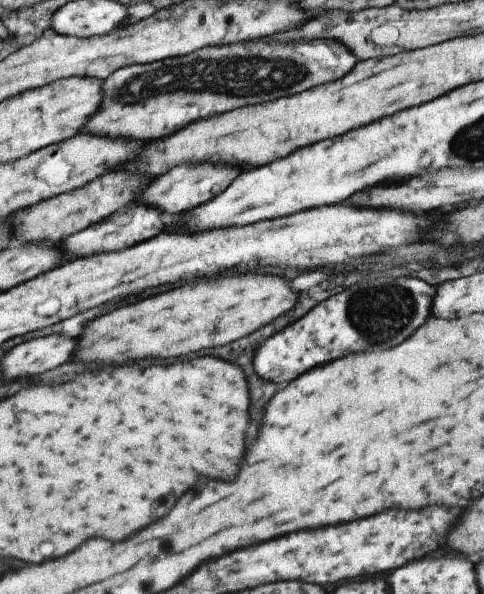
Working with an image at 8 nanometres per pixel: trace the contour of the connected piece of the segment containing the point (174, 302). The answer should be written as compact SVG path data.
M242 274L242 276L224 276L216 280L200 280L194 284L186 284L182 288L174 288L170 292L142 298L136 304L120 306L112 310L112 314L94 318L94 322L90 320L78 340L78 360L86 364L98 364L98 366L124 364L128 360L144 360L144 358L166 360L166 358L188 356L204 348L224 346L270 324L272 320L288 312L290 306L296 304L296 298L298 294L288 286L288 282L284 278L274 278L274 276L262 278L258 274Z

